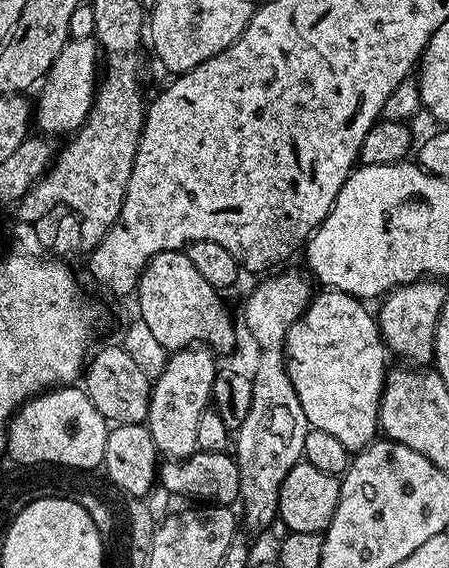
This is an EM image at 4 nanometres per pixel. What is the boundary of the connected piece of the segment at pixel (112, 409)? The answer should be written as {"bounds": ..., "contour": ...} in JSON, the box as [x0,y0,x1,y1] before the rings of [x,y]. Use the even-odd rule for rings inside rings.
{"bounds":[82,344,152,425],"contour":[[[119,344],[108,345],[91,354],[82,373],[82,388],[87,393],[90,403],[98,407],[98,411],[109,423],[117,425],[143,425],[147,422],[150,411],[150,395],[152,381],[142,375],[134,359],[126,355]],[[84,381],[84,382],[83,382]]]}

